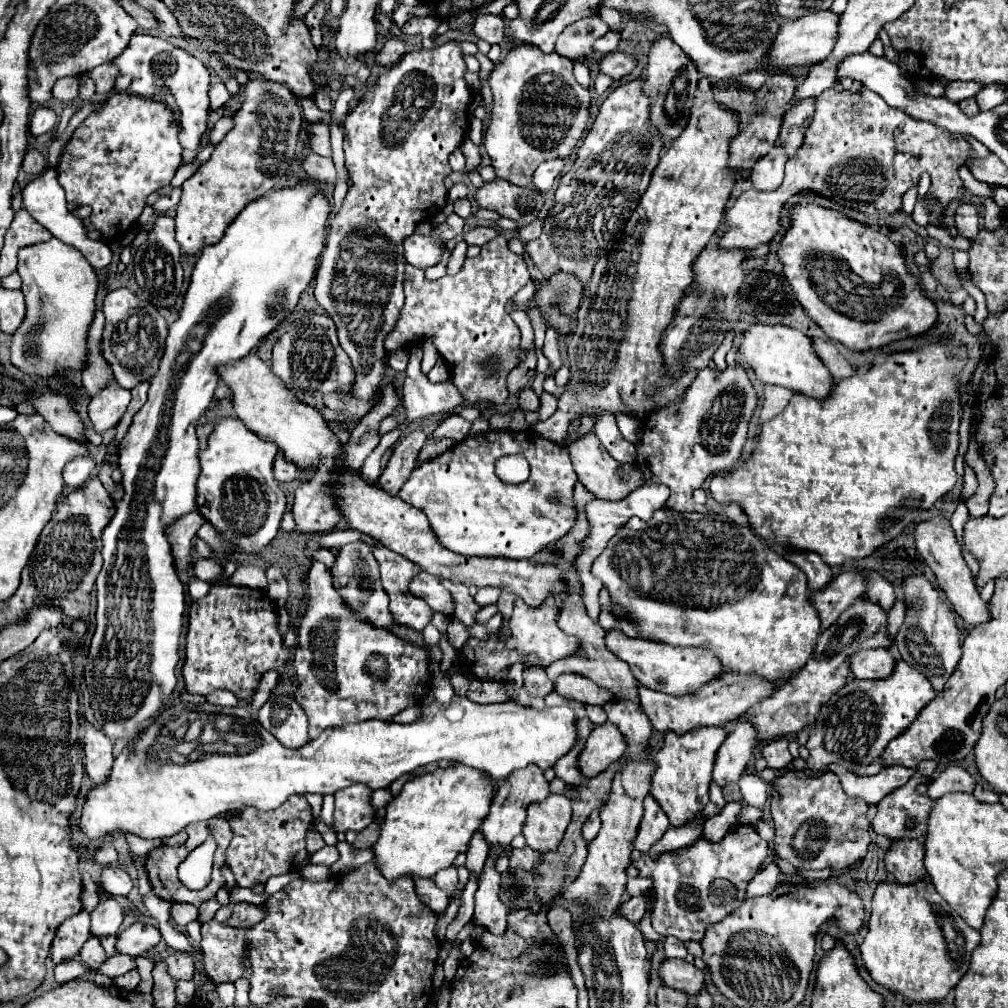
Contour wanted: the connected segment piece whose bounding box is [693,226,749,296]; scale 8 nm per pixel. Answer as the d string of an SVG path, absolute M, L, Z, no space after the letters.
M723 226L713 234L713 250L705 248L693 266L695 284L705 292L735 296L745 278L741 264L749 258L749 250L723 250L719 234L723 234Z

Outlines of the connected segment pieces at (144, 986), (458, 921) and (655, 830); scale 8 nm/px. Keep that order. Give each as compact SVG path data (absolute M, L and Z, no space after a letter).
M145 956L135 958L135 962L137 962L137 972L141 974L141 986L137 990L139 992L151 992L151 982L153 982L151 970L153 970L153 962L149 958L145 958Z
M469 880L467 886L465 886L465 890L463 890L463 894L461 894L459 912L453 918L453 922L447 926L447 938L449 940L453 940L459 934L459 930L471 920L471 916L473 916L473 894L475 894L475 890L477 890L477 880Z
M647 796L645 798L645 814L643 814L643 820L639 826L639 834L635 838L635 850L639 854L647 854L649 848L665 834L667 828L669 828L667 814L663 814L663 810L655 802L655 798Z

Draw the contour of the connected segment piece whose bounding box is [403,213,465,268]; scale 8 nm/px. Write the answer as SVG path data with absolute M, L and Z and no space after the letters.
M452 213L447 216L447 220L439 226L433 228L431 234L411 234L403 246L405 246L405 260L411 266L419 268L429 268L441 262L443 258L443 248L447 246L449 240L457 238L463 232L465 220Z

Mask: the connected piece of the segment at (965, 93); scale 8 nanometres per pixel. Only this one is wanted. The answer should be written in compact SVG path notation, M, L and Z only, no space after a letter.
M951 82L945 90L945 98L949 98L951 102L961 102L965 98L975 96L981 88L983 88L981 82Z

